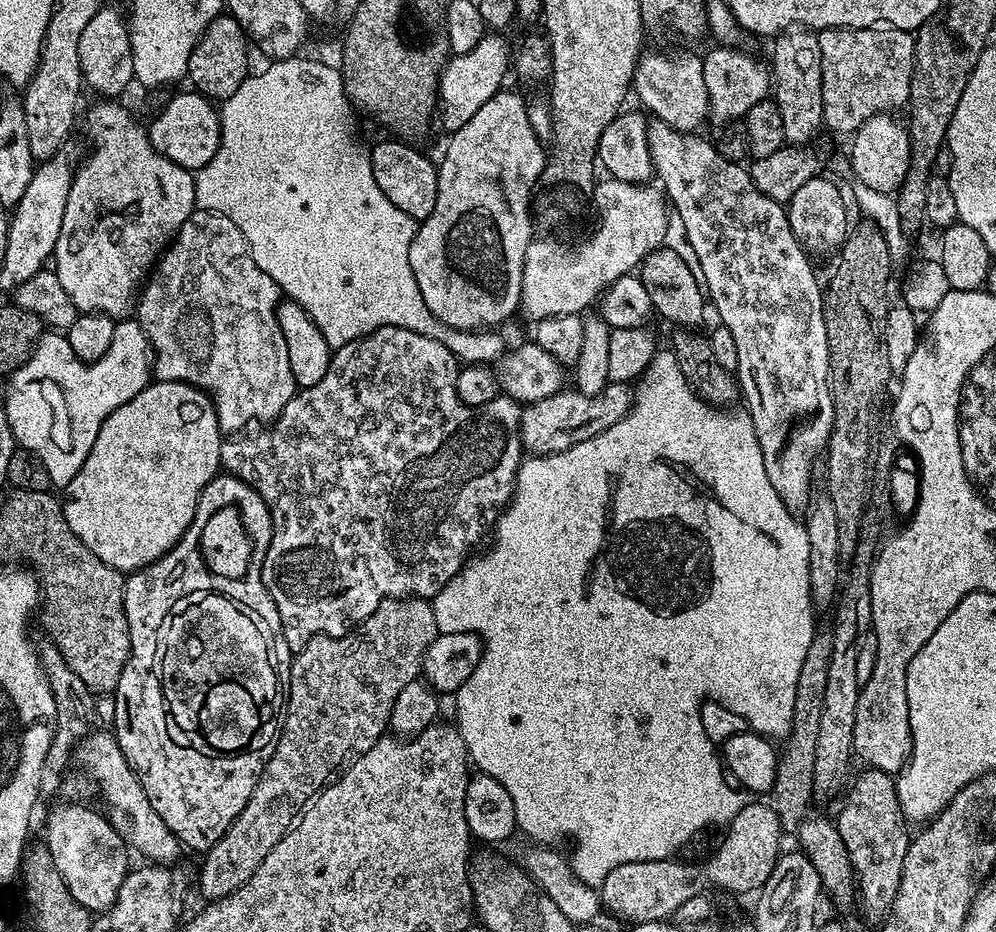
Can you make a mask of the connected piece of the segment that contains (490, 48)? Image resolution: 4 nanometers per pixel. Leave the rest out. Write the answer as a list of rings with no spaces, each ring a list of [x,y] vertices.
[[[483,35],[469,53],[453,55],[444,65],[444,71],[440,73],[438,112],[444,115],[445,133],[451,134],[466,126],[466,122],[470,122],[470,118],[474,118],[474,114],[478,114],[478,110],[482,110],[482,106],[505,87],[504,75],[510,72],[514,52],[500,36],[503,35]]]

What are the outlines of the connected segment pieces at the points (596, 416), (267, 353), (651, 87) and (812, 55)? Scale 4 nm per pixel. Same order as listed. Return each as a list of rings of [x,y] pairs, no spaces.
[[[609,381],[596,396],[583,395],[574,388],[564,388],[550,398],[525,405],[520,413],[520,441],[531,455],[549,456],[562,453],[580,441],[596,437],[620,421],[632,407],[634,392],[629,383]]]
[[[194,210],[190,214],[190,218],[186,218],[184,225],[176,231],[172,243],[168,245],[158,263],[151,269],[150,275],[139,293],[138,303],[134,309],[135,319],[140,321],[140,329],[146,334],[148,346],[152,349],[151,371],[154,373],[155,379],[177,380],[183,384],[192,384],[208,393],[208,397],[212,399],[212,405],[216,408],[216,417],[220,423],[221,433],[228,434],[228,432],[240,431],[243,433],[245,429],[252,426],[247,426],[247,424],[252,424],[255,420],[264,420],[263,422],[276,420],[282,414],[286,402],[290,402],[290,398],[296,395],[298,391],[296,379],[290,370],[286,338],[282,334],[280,323],[276,321],[276,309],[281,300],[282,293],[274,282],[274,278],[270,278],[270,274],[258,270],[254,258],[248,255],[248,243],[242,234],[242,230],[238,230],[238,226],[234,226],[234,222],[230,222],[230,218],[226,218],[222,214]]]
[[[645,51],[636,62],[636,73],[632,79],[634,96],[637,96],[646,107],[652,111],[655,119],[666,122],[674,130],[679,132],[695,133],[696,128],[703,120],[709,119],[708,95],[706,94],[706,78],[704,77],[704,66],[699,55],[691,56],[688,52],[648,52]]]
[[[790,30],[779,33],[775,40],[770,66],[773,77],[773,95],[782,116],[785,141],[792,146],[804,146],[812,142],[819,128],[823,127],[822,106],[822,54],[818,34],[808,30]]]

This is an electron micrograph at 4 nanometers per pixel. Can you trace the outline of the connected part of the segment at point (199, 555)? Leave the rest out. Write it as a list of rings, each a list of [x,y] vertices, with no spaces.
[[[218,474],[202,490],[194,518],[179,542],[152,564],[127,573],[124,582],[124,613],[132,653],[128,655],[126,666],[116,683],[116,709],[112,712],[112,720],[116,723],[114,735],[122,754],[126,754],[126,762],[134,770],[138,782],[142,782],[142,790],[146,790],[146,798],[150,798],[150,806],[158,818],[166,822],[166,826],[180,839],[185,849],[193,848],[197,854],[203,854],[214,847],[222,834],[230,830],[238,814],[242,814],[246,802],[250,802],[250,794],[254,794],[254,786],[276,749],[276,738],[280,734],[282,717],[286,711],[281,673],[286,666],[291,665],[293,653],[280,629],[278,606],[274,606],[274,598],[270,598],[260,573],[271,537],[272,515],[263,498],[249,484],[240,481],[239,475]]]

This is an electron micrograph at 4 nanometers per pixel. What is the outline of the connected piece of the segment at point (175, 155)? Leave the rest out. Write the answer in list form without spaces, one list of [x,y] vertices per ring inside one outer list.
[[[195,90],[187,91],[170,97],[168,105],[157,114],[156,121],[152,125],[150,123],[147,125],[146,131],[148,140],[154,146],[154,150],[158,150],[158,154],[170,158],[170,162],[174,162],[178,166],[189,170],[198,170],[202,166],[206,166],[220,148],[221,113],[218,111],[217,105],[209,100],[208,97],[200,95]]]

